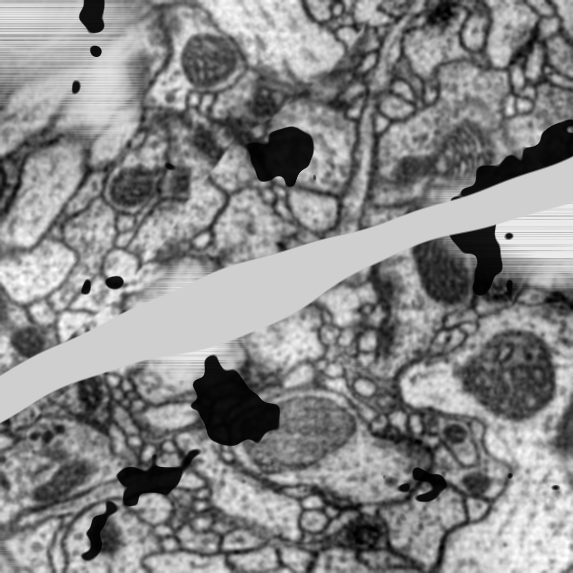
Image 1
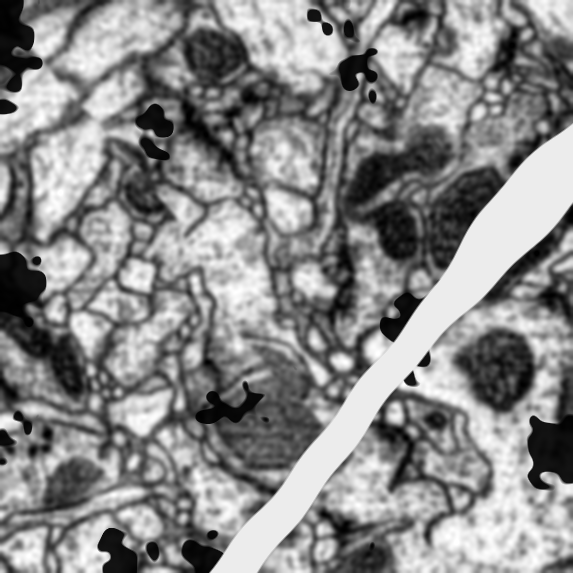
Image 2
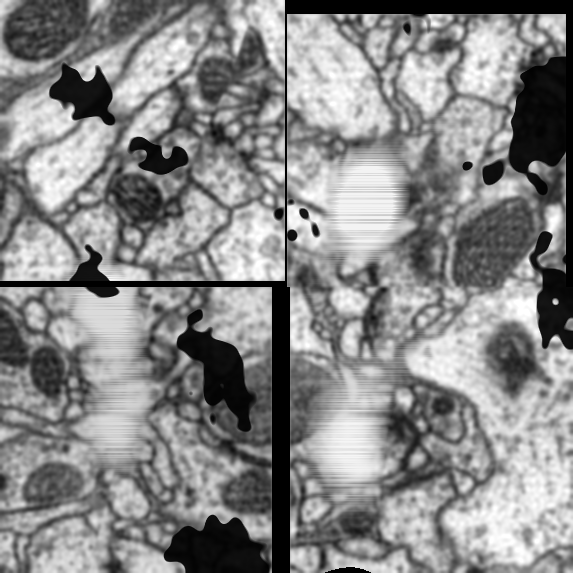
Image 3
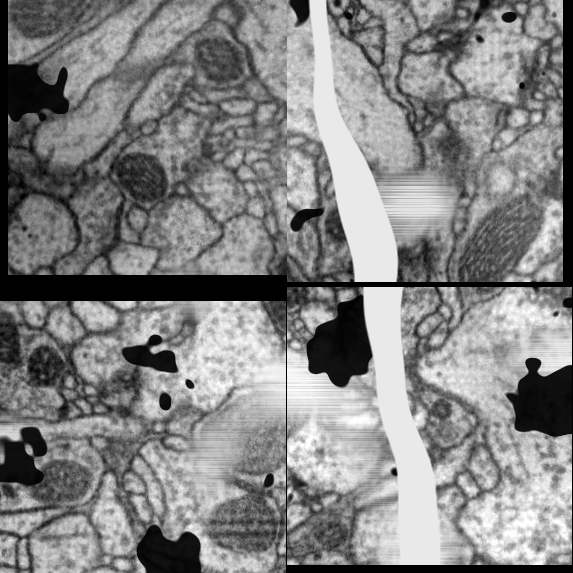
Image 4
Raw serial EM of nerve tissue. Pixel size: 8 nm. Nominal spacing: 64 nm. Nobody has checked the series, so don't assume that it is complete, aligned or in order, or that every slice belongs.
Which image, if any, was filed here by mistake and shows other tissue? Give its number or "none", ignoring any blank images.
none

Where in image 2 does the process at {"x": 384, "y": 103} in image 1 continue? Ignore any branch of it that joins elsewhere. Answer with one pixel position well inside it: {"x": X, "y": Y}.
{"x": 368, "y": 113}

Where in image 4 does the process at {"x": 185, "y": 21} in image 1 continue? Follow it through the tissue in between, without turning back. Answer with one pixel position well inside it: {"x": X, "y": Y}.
{"x": 221, "y": 63}

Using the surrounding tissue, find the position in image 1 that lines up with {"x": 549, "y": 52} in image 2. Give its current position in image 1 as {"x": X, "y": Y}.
{"x": 572, "y": 39}

